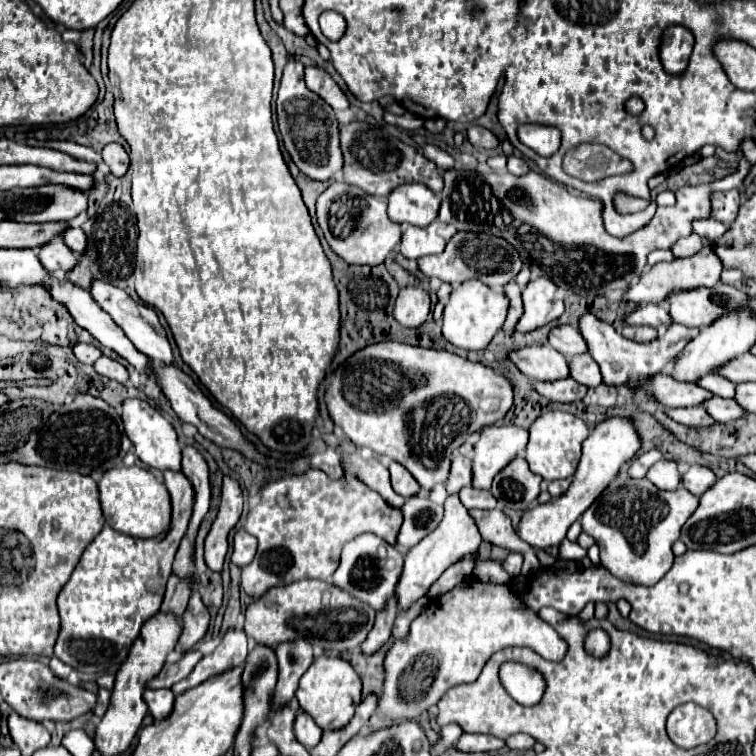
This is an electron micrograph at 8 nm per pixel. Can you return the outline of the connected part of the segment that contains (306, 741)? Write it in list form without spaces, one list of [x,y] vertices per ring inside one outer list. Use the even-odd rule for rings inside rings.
[[[298,713],[296,721],[294,721],[294,735],[304,747],[310,749],[310,747],[318,745],[320,737],[322,737],[322,729],[318,729],[318,725],[314,723],[314,719],[308,713]]]

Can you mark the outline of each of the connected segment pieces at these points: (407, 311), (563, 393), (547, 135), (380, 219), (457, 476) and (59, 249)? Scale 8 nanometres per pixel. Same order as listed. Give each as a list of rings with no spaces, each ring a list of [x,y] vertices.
[[[404,287],[394,303],[394,317],[402,327],[420,327],[430,313],[430,297],[420,287]]]
[[[568,377],[568,379],[560,379],[560,381],[552,381],[552,383],[536,381],[536,391],[550,401],[572,403],[572,401],[580,401],[586,395],[588,387],[576,383],[572,377]]]
[[[534,123],[520,125],[518,137],[524,145],[528,145],[530,149],[534,149],[536,153],[544,157],[552,155],[560,147],[560,131],[546,125],[534,125]]]
[[[332,183],[316,199],[318,225],[336,255],[352,265],[380,265],[388,253],[400,243],[402,229],[388,219],[386,201],[366,195],[362,189],[348,183]]]
[[[456,455],[450,465],[450,477],[446,481],[448,493],[458,493],[462,487],[468,487],[472,483],[472,461],[464,455]]]
[[[54,239],[54,241],[48,241],[46,245],[42,245],[38,259],[42,261],[44,269],[50,273],[56,273],[56,271],[66,273],[78,263],[76,255],[60,239]]]

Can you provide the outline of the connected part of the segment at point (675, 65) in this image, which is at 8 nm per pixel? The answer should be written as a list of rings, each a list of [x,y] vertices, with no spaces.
[[[670,27],[662,33],[660,61],[668,73],[682,73],[688,65],[694,45],[694,35],[686,27]]]

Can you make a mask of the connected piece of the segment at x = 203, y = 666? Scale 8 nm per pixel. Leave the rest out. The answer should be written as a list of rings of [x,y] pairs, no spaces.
[[[236,629],[226,631],[222,637],[222,643],[214,649],[214,653],[204,655],[202,661],[192,669],[192,673],[172,687],[174,695],[180,695],[192,687],[200,685],[208,677],[214,677],[214,675],[220,675],[228,669],[238,667],[246,659],[246,655],[248,655],[246,633],[236,631]]]

